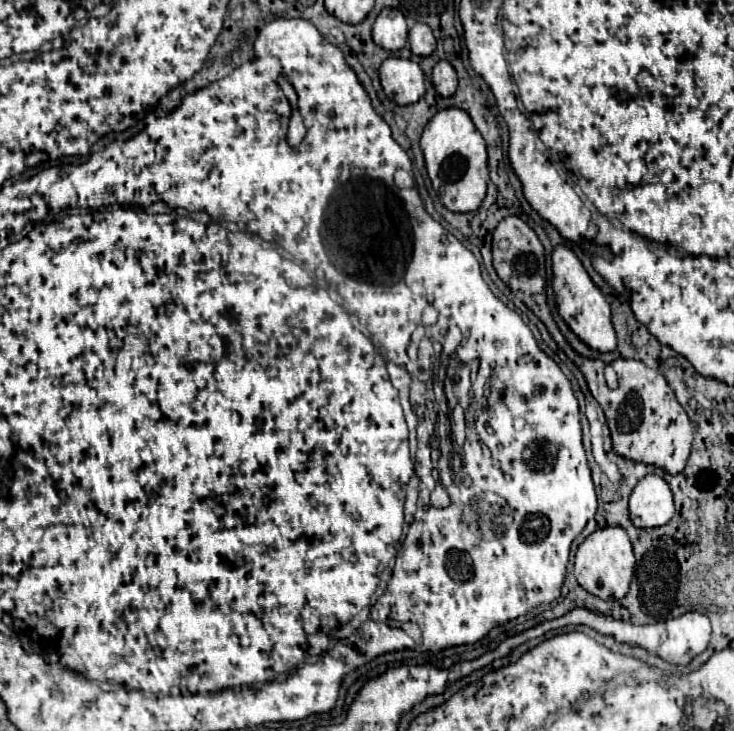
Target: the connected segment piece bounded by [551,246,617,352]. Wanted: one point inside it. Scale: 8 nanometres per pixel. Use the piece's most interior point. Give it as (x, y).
(580, 303)

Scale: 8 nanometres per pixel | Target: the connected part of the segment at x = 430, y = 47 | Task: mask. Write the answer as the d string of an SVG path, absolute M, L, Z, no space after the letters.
M415 24L409 30L409 48L415 56L431 56L435 52L435 36L427 24Z

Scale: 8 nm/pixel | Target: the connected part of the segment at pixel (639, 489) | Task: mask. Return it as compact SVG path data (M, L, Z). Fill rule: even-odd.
M647 474L639 480L629 498L629 518L637 528L663 526L673 518L673 512L673 494L663 478Z

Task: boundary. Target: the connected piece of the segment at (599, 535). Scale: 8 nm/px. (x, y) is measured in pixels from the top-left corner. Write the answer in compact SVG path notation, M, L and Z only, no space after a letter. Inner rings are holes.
M609 526L609 528L593 532L577 548L575 578L589 594L593 594L601 600L621 600L629 590L633 572L635 572L633 546L629 542L627 532L619 526Z

